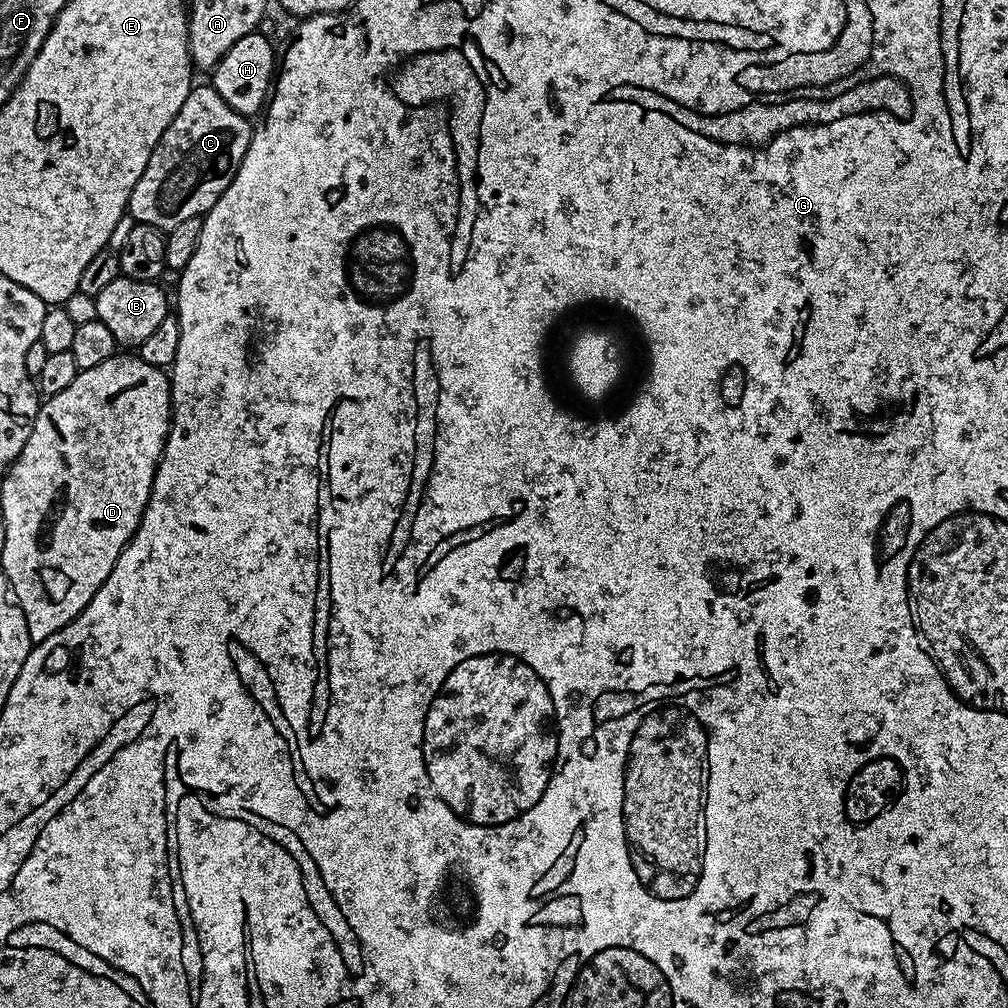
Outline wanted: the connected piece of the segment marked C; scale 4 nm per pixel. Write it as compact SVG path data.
M211 86L193 87L192 93L182 102L182 110L166 126L162 138L158 138L158 146L150 154L150 162L146 162L146 170L142 170L142 178L134 186L128 199L127 213L135 223L149 224L161 230L178 226L178 222L186 222L186 218L203 217L214 202L228 189L246 150L252 141L253 125L249 117L238 114L217 94Z

